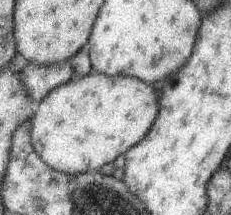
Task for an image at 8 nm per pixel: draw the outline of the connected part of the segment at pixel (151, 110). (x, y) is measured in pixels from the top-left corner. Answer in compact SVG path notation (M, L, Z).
M93 71L52 89L35 103L32 144L53 169L68 174L99 170L147 135L159 113L153 85L131 76L108 76Z

